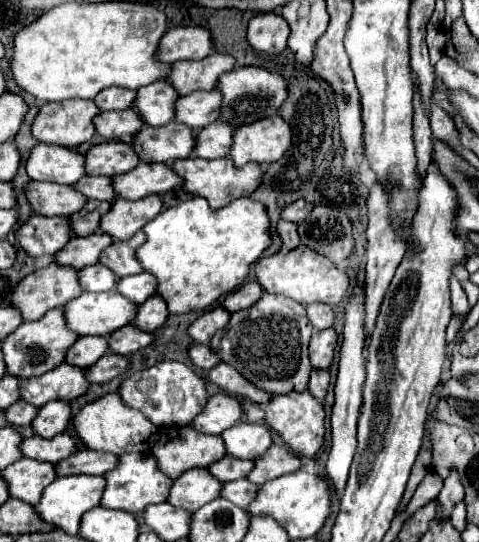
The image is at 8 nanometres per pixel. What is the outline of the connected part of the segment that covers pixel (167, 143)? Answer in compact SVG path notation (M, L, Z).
M171 121L163 127L149 127L135 135L135 149L141 161L147 163L173 163L175 159L185 159L195 147L195 131L183 123Z

